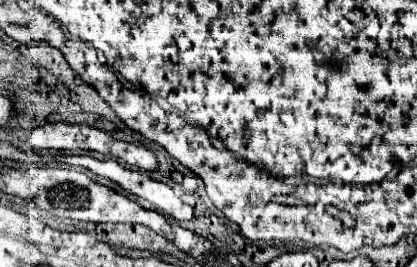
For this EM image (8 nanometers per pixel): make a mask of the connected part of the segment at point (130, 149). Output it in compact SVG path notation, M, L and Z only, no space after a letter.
M127 145L121 161L129 163L129 165L133 165L133 167L141 167L141 169L145 169L145 171L157 169L157 157L155 157L155 153L149 151L149 149L145 149L145 147Z

